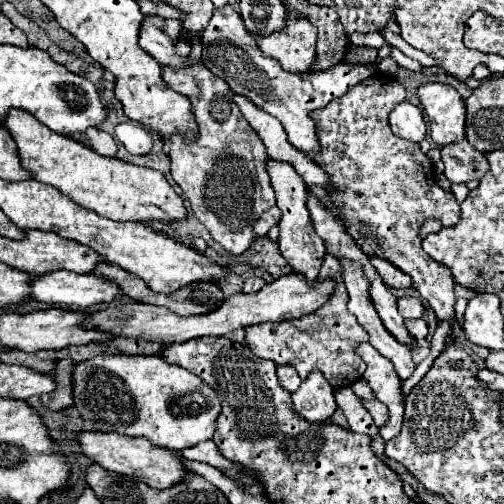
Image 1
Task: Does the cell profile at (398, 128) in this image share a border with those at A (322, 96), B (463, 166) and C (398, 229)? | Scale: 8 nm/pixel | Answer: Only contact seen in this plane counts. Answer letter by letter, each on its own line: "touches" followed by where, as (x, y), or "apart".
A: apart
B: apart
C: touches (391, 128)

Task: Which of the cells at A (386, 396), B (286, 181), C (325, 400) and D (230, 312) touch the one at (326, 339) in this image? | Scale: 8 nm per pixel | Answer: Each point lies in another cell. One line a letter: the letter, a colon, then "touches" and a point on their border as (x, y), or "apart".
A: touches (362, 357)
B: touches (321, 265)
C: touches (322, 374)
D: touches (302, 315)

